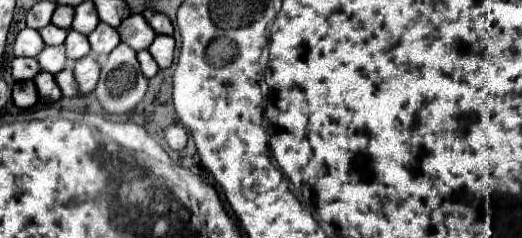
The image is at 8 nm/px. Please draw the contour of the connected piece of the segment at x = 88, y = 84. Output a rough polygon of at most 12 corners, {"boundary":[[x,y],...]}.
{"boundary":[[94,54],[74,62],[80,94],[92,92],[98,84],[100,66]]}

